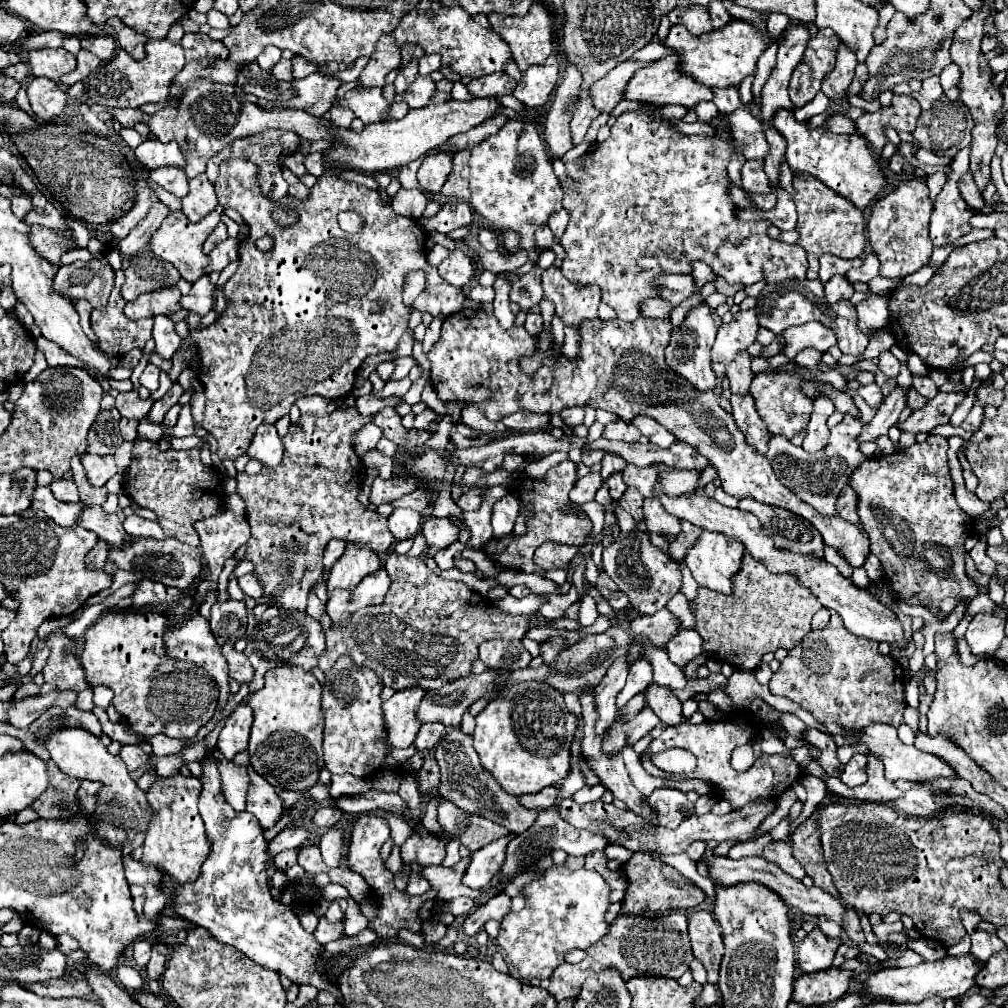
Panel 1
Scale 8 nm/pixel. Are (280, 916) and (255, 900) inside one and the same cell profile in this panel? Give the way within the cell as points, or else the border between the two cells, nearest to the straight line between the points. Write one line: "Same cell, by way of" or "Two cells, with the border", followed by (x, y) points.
Same cell, by way of (267, 910)

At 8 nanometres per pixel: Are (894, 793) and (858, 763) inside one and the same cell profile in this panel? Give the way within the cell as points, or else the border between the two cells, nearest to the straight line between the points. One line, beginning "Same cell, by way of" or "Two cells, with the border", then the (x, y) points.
Two cells, with the border (839, 777), (840, 781), (842, 781), (844, 785), (847, 785), (851, 788), (859, 787), (860, 785), (866, 783), (868, 768), (867, 755)

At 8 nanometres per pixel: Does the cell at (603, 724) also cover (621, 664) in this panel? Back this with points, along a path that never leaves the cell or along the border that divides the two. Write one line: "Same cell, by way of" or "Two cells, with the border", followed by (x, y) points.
Same cell, by way of (605, 695)

